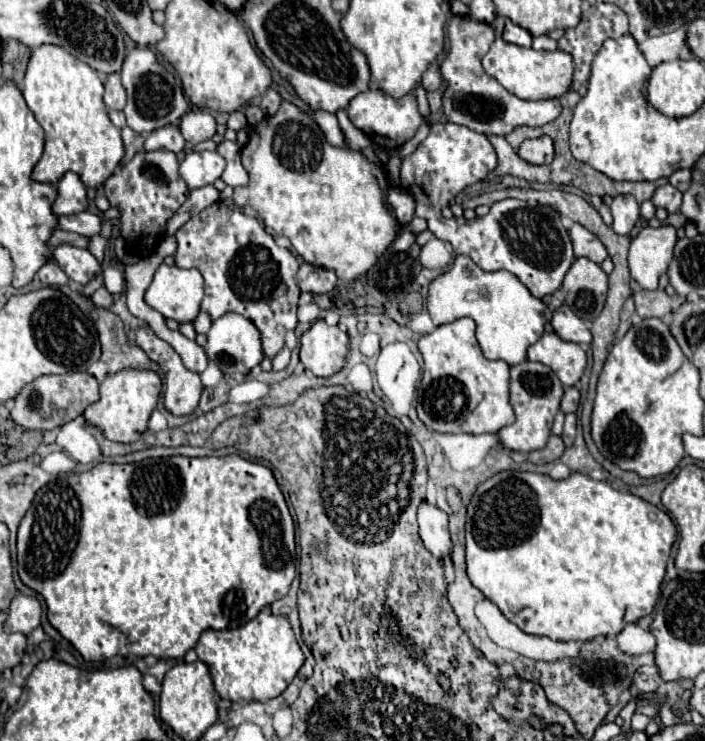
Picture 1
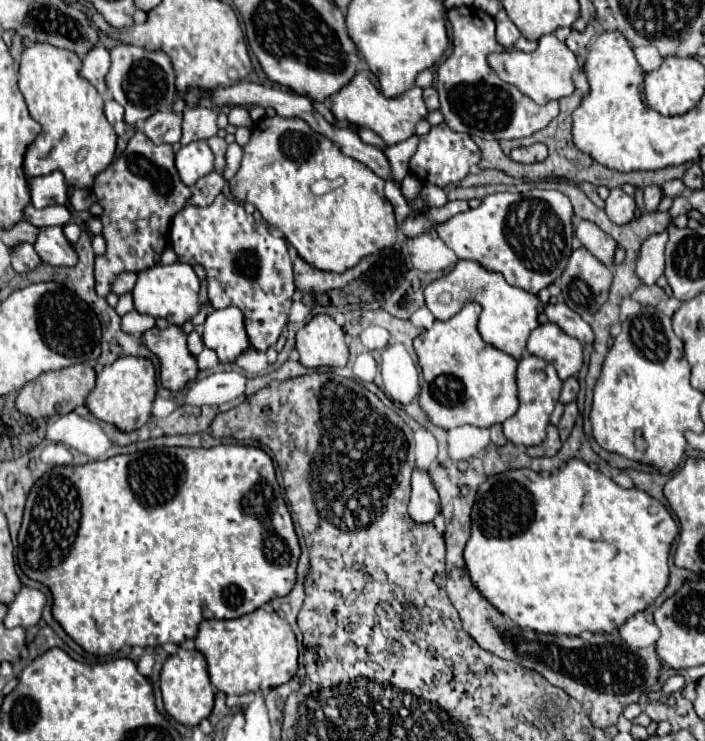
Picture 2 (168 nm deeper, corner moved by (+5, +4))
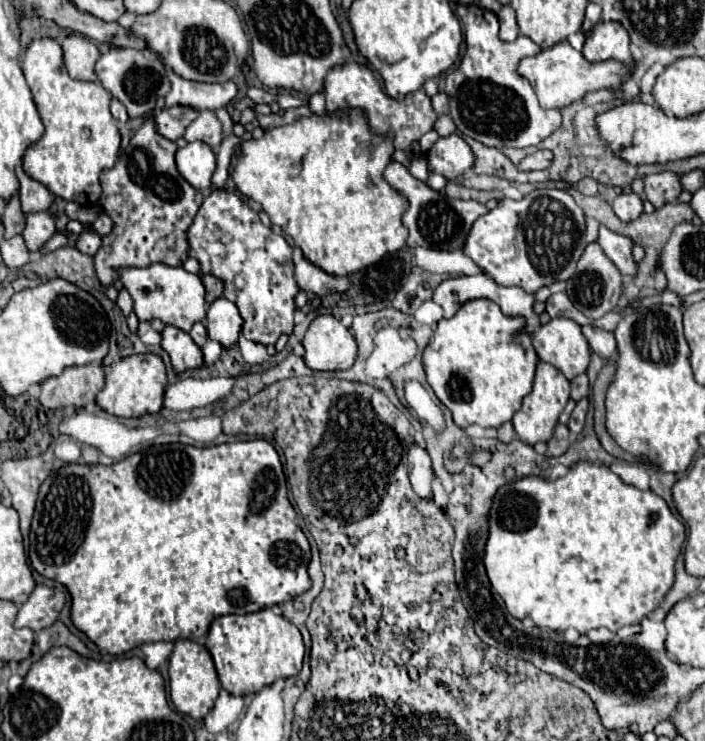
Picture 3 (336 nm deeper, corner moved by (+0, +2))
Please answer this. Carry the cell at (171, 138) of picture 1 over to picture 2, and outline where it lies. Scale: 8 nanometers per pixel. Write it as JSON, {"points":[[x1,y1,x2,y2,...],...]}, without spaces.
{"points":[[156,112,144,122,144,134,154,144,176,144,182,136,182,116,176,112]]}

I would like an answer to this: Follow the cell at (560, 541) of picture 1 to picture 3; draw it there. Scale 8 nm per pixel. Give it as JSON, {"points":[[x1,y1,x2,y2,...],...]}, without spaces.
{"points":[[577,462,573,466,573,470,569,470,567,476,563,476,555,482,537,478,537,476,527,476,523,480,505,484,497,490,491,510,489,510,489,538,485,544,483,564,485,564,485,570,491,580,493,590,503,598,511,616,515,616,519,620,531,618,535,626,547,626,557,632,563,632,567,628,575,628,579,634,587,634,593,628,609,628,611,632,617,632,623,626,639,624,649,612,653,612,661,604,661,600,673,586,675,560,677,560,681,546,685,542,685,526,679,520,675,524,675,520,677,518,669,510,667,502,661,496,653,494,651,490,639,490,635,486,623,484,621,478,617,474,613,474,607,466,595,466,593,462]]}

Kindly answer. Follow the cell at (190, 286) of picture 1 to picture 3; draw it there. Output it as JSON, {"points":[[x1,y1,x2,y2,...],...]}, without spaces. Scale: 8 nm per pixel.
{"points":[[153,264,147,268,129,268,121,270,121,282,125,290,131,294,135,302,135,314,141,322,145,320,161,320,163,324,173,324,185,332,191,326,205,318,207,304,205,304,205,286,199,274,191,274,185,268,167,266,167,264]]}

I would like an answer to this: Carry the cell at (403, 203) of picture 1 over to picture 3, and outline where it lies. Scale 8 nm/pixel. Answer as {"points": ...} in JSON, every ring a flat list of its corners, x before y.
{"points":[[423,156,415,158,415,160,411,162,411,166,409,166,409,172,411,172,417,180,427,180,427,166,425,166,425,158,423,158]]}

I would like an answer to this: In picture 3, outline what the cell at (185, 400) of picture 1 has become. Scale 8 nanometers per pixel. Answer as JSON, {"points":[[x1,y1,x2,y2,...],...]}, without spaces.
{"points":[[165,326,161,332,161,348,169,354,173,370,177,374,185,370,199,368,203,364,201,348,193,342,193,338,177,326]]}

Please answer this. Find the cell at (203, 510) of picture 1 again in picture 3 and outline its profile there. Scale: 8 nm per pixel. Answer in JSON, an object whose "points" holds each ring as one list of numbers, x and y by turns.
{"points":[[267,440,249,442,229,442,211,448,195,448,185,444,163,444,153,446,143,452,131,454,111,466,89,466,87,464,67,464,51,472,41,484,35,516,29,532,29,560,31,566,45,578,57,580,71,594,71,620,77,630,81,630,91,642,112,656,122,656,135,646,147,642,175,642,175,640,197,640,207,634,213,618,223,614,247,614,275,604,293,600,295,596,309,590,311,580,307,574,307,564,311,560,311,550,305,534,295,524,295,510,287,498,287,484,283,466,279,462,277,450]]}

